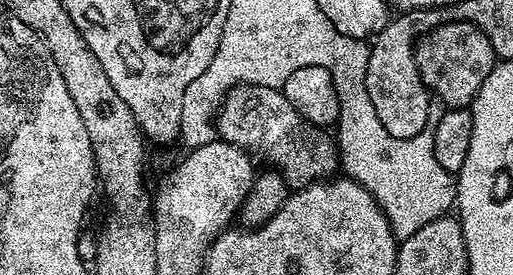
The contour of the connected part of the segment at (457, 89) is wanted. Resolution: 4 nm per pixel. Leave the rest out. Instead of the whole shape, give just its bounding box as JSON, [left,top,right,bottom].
[417,21,497,109]

